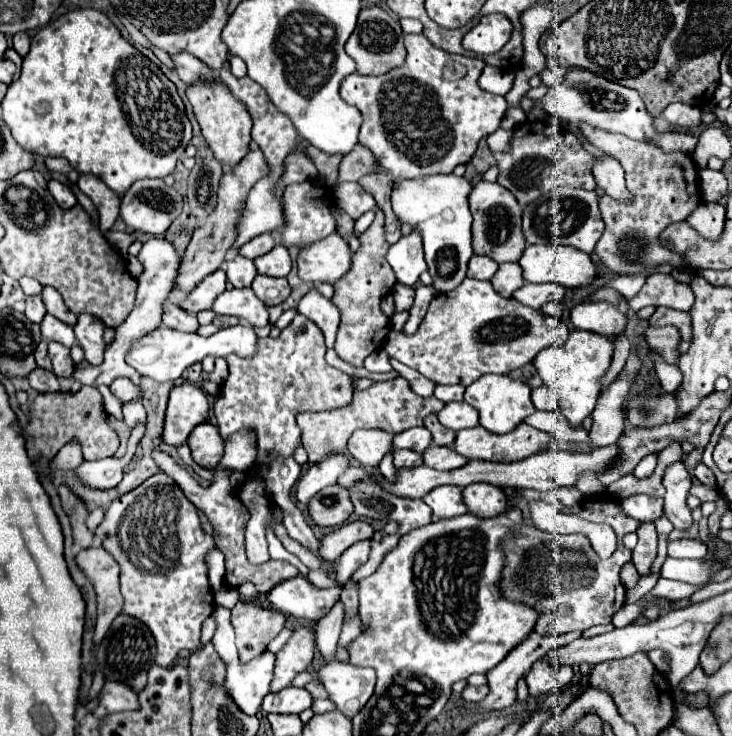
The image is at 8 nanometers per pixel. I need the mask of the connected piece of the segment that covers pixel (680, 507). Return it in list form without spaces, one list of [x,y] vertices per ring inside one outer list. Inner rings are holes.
[[[676,461],[666,467],[662,485],[666,487],[664,495],[666,517],[672,521],[674,529],[688,529],[692,525],[692,511],[686,505],[686,497],[692,487],[692,477],[682,461]]]

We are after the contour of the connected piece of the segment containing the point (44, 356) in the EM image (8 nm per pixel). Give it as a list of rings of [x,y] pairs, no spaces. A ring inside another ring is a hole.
[[[40,341],[36,351],[34,351],[34,357],[36,357],[36,363],[38,367],[44,367],[44,369],[50,369],[50,359],[48,359],[48,353],[46,353],[46,341]]]

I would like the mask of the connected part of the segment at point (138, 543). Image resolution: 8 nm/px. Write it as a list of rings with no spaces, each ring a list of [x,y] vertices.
[[[156,473],[136,489],[116,497],[110,503],[104,521],[96,527],[94,533],[120,565],[120,585],[124,597],[122,613],[146,623],[156,639],[156,663],[168,667],[182,649],[198,649],[202,623],[214,611],[214,595],[208,583],[206,555],[208,551],[216,549],[216,543],[212,535],[202,531],[198,509],[186,499],[182,489],[166,473]]]

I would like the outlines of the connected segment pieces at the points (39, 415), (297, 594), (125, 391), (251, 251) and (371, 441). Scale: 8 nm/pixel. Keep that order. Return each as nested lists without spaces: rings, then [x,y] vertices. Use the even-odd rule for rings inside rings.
[[[82,387],[78,393],[46,393],[38,395],[34,403],[30,403],[30,425],[24,431],[26,435],[26,447],[32,461],[38,457],[52,459],[62,445],[66,445],[70,439],[78,439],[84,451],[86,461],[112,457],[118,449],[118,435],[108,425],[106,415],[102,413],[102,395],[94,387]]]
[[[302,575],[282,581],[266,593],[266,601],[278,611],[308,621],[318,621],[320,617],[324,617],[330,611],[332,601],[338,601],[338,597],[340,587],[318,589]]]
[[[114,379],[114,383],[110,385],[110,391],[124,403],[128,399],[136,399],[140,397],[140,389],[130,381],[130,379]]]
[[[266,233],[266,235],[258,235],[258,237],[254,237],[250,243],[244,243],[244,247],[242,247],[242,249],[238,249],[238,253],[240,253],[242,257],[256,259],[256,257],[260,257],[260,255],[268,253],[274,245],[276,245],[276,243],[274,243],[272,235],[270,235],[270,233]]]
[[[358,429],[348,439],[348,453],[364,467],[376,467],[392,447],[392,435],[382,429]]]

